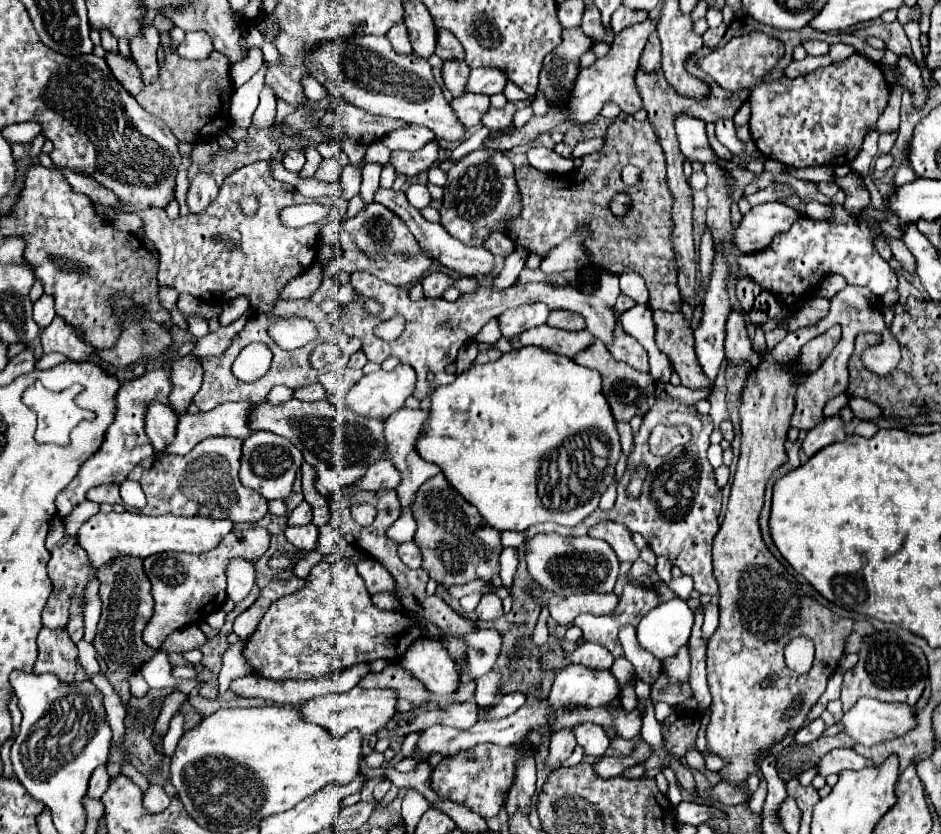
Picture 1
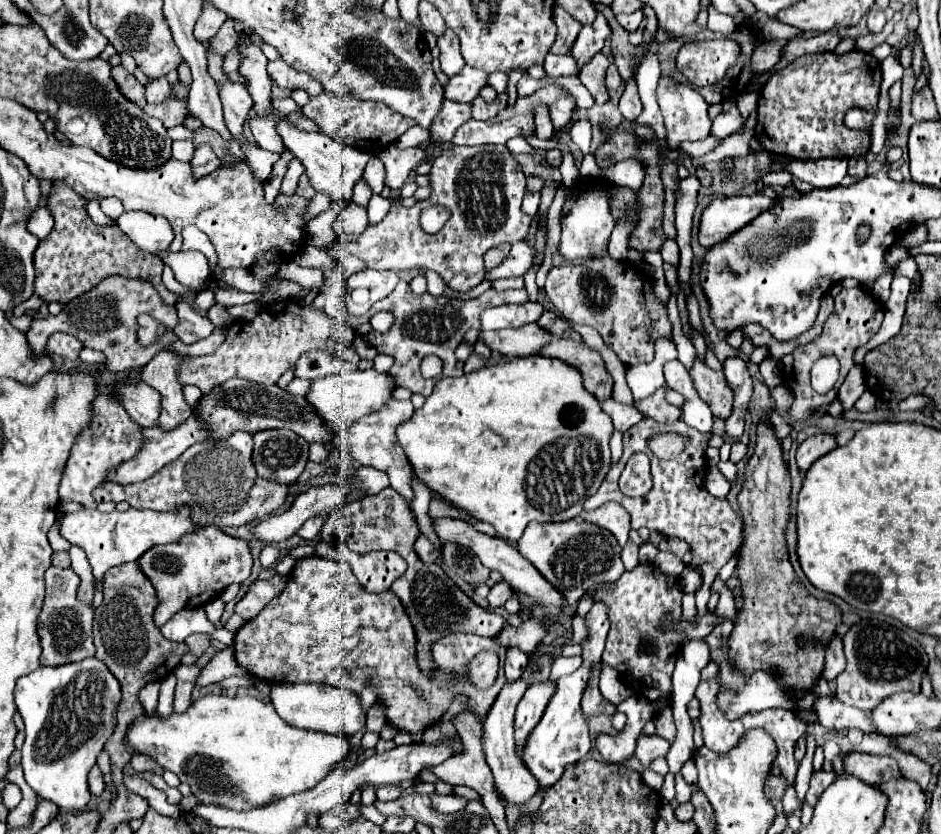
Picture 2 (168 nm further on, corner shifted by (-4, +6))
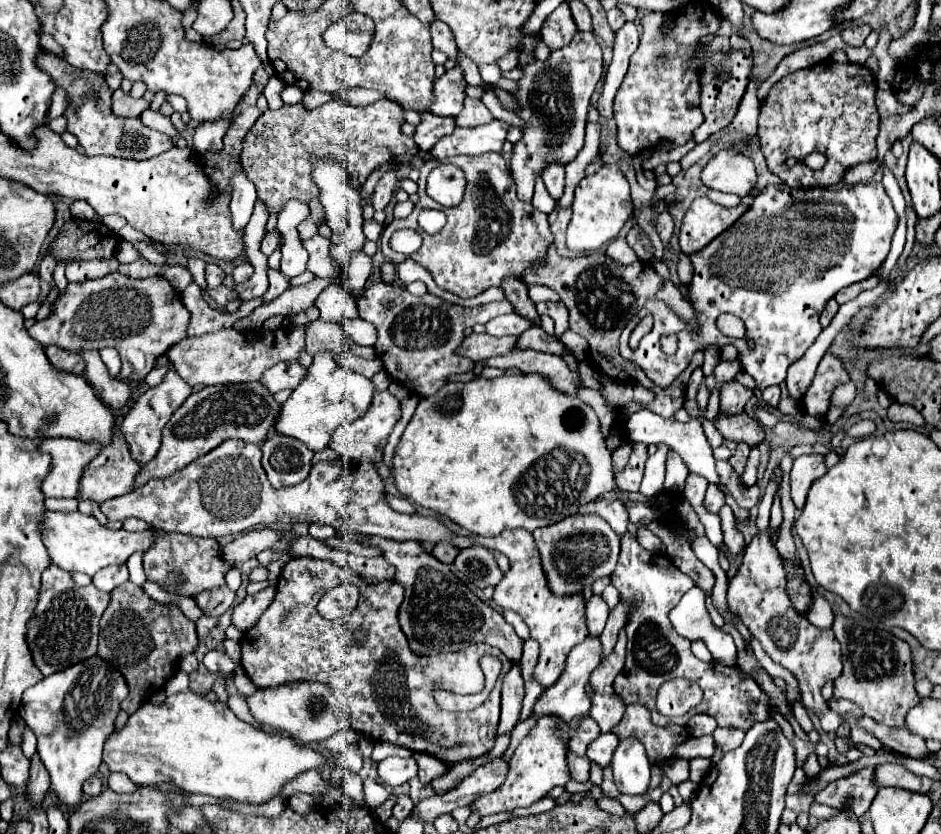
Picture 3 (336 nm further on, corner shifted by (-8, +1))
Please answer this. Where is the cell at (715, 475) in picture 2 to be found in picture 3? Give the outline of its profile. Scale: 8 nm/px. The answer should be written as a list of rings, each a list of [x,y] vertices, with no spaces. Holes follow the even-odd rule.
[[[711,484],[711,486],[707,488],[705,500],[703,500],[703,508],[705,508],[707,512],[717,512],[723,504],[725,504],[725,502],[723,502],[723,494],[719,494],[719,490]]]

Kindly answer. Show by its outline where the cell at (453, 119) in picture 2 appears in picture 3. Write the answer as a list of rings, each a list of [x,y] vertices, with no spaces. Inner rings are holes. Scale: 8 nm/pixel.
[[[423,112],[419,116],[421,116],[421,122],[415,128],[413,140],[415,140],[417,148],[423,152],[431,150],[439,138],[443,138],[455,130],[455,118],[441,118],[441,116],[433,116],[429,112]]]

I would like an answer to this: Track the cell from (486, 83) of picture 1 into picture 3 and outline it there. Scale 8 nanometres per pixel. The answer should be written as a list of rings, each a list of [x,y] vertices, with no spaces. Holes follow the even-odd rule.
[[[459,66],[447,70],[433,84],[435,102],[427,108],[427,112],[435,114],[435,116],[457,116],[463,108],[465,86],[467,86],[467,82],[463,80]]]

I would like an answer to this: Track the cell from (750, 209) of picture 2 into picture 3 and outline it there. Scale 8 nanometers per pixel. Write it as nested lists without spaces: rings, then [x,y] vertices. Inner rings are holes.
[[[695,198],[683,216],[679,228],[679,246],[683,254],[693,254],[705,248],[715,236],[727,230],[743,212],[745,204],[723,208],[707,198]]]

